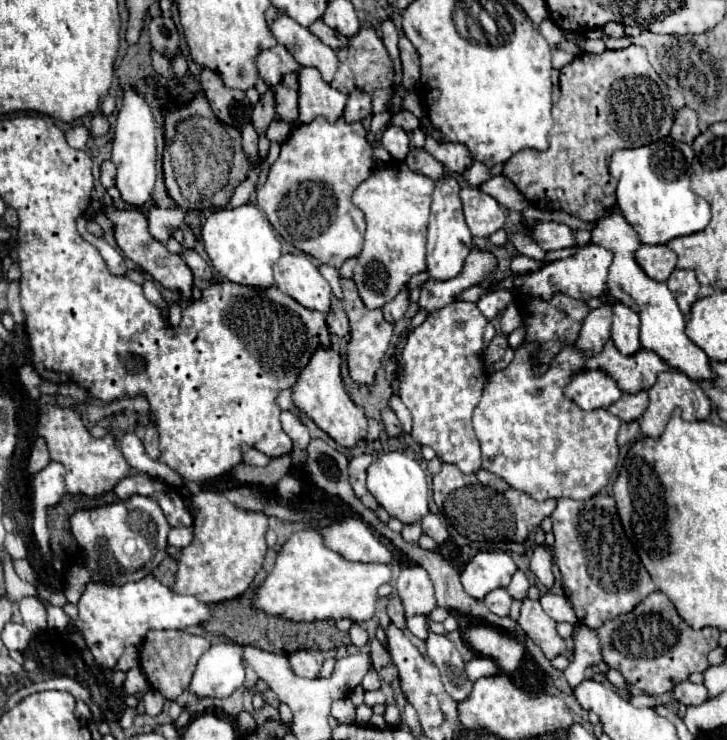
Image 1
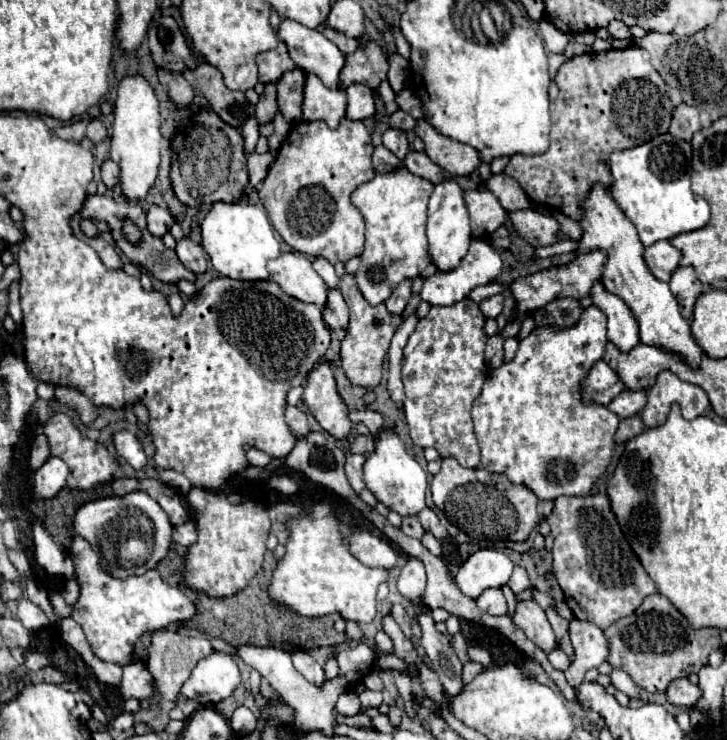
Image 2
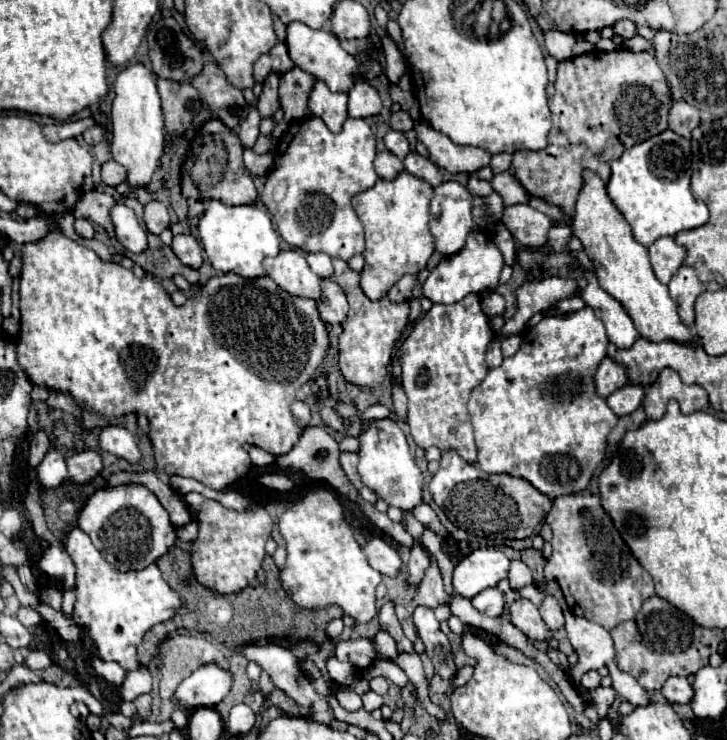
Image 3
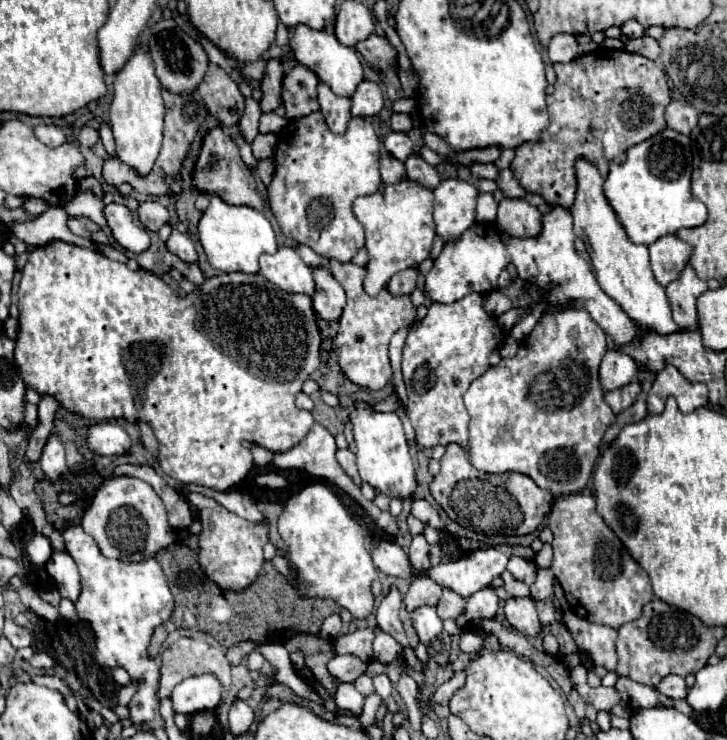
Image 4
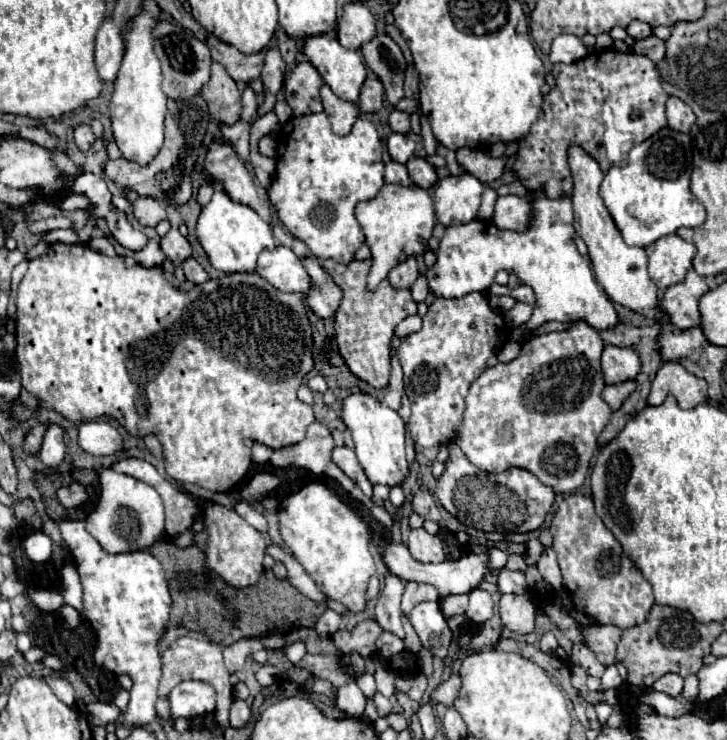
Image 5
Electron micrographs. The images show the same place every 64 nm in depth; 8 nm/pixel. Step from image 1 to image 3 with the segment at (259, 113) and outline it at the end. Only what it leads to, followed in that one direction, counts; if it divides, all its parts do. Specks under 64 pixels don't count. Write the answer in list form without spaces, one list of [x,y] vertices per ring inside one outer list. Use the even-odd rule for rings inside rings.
[[[270,72],[268,78],[264,80],[264,90],[262,90],[258,104],[256,104],[262,116],[274,116],[274,112],[280,108],[278,80],[280,80],[280,74],[276,74],[276,72]]]

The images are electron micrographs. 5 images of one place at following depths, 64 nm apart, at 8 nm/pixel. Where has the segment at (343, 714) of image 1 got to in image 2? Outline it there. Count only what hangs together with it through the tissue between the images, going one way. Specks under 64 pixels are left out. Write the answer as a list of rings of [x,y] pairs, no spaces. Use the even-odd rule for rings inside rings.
[[[352,690],[352,692],[342,692],[340,698],[338,698],[338,702],[336,702],[336,710],[342,712],[342,714],[348,714],[348,716],[356,714],[360,708],[362,708],[362,706],[360,706],[358,694],[356,694],[354,690]]]

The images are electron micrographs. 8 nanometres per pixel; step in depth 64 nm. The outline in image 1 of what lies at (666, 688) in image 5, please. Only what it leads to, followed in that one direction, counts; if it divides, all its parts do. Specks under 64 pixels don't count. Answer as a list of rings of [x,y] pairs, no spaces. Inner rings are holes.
[[[690,680],[680,682],[674,690],[672,690],[674,698],[686,706],[698,706],[704,704],[708,700],[708,692],[704,688],[704,684],[692,684]]]

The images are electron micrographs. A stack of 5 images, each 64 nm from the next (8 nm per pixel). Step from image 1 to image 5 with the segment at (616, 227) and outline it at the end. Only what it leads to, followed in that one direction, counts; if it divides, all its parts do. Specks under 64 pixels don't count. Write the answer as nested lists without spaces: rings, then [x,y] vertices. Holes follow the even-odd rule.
[[[570,146],[568,148],[568,164],[572,170],[572,180],[574,180],[574,188],[570,194],[572,206],[574,206],[574,230],[588,246],[590,262],[592,262],[598,284],[606,290],[606,294],[614,302],[618,302],[642,316],[658,318],[660,322],[668,322],[668,316],[658,306],[658,288],[652,284],[652,280],[648,276],[646,252],[642,248],[632,248],[632,246],[624,244],[614,220],[608,216],[608,210],[604,208],[604,202],[598,194],[600,180],[604,178],[604,174],[602,174],[598,162],[588,152],[584,152],[580,146]]]

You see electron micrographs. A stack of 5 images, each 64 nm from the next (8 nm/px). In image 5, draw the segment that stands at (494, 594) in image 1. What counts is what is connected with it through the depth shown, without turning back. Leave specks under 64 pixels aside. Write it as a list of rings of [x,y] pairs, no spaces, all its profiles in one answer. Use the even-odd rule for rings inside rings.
[[[478,588],[472,590],[470,592],[470,606],[466,610],[466,616],[470,620],[482,624],[488,618],[492,618],[492,614],[494,614],[494,602],[492,602],[490,594],[484,592],[484,590],[478,590]]]

